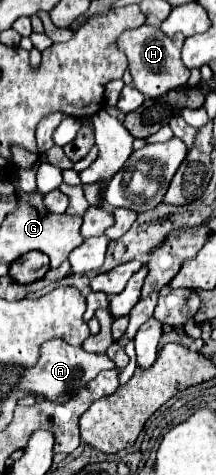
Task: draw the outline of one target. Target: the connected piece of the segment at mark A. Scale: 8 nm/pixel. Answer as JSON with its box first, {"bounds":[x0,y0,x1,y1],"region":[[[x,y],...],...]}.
{"bounds":[19,339,115,403],"region":[[[51,339],[43,345],[37,365],[25,369],[23,379],[19,381],[19,389],[25,389],[27,393],[31,393],[39,399],[65,403],[67,399],[71,399],[71,395],[77,395],[83,387],[87,387],[87,383],[91,379],[95,379],[101,371],[113,369],[113,365],[115,363],[111,363],[111,359],[107,359],[107,355],[87,353],[85,349],[71,347],[71,345],[63,343],[61,339]]]}

